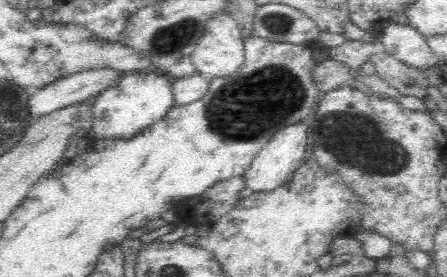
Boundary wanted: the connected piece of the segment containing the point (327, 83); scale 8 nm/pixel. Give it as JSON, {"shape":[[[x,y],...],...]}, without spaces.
{"shape":[[[328,59],[319,62],[315,67],[313,80],[320,91],[325,93],[342,86],[352,86],[356,78],[348,63]]]}

